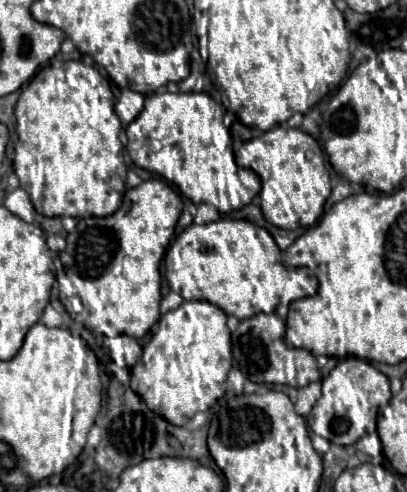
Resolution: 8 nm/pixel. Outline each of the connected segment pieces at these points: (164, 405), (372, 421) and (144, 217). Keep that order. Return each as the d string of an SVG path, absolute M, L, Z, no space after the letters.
M184 301L178 309L172 309L160 317L152 339L144 347L142 363L132 367L132 389L136 389L154 413L160 413L172 425L184 425L194 413L206 411L226 393L226 375L230 367L232 349L226 313L208 301Z
M346 357L340 361L326 379L322 379L322 397L308 415L310 429L336 445L352 445L362 435L374 433L377 429L377 415L380 405L390 401L390 383L384 373L380 373L372 363Z
M148 179L138 187L126 189L122 205L116 213L108 217L78 219L76 231L68 235L70 239L66 237L66 249L60 253L68 281L58 281L59 299L69 315L92 332L108 337L144 337L160 317L160 261L174 235L180 213L180 195L168 183Z

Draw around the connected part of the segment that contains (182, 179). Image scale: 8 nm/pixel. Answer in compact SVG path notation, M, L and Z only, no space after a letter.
M158 91L146 97L144 111L140 113L140 117L136 117L136 123L130 123L128 129L125 129L128 135L126 149L138 167L162 175L164 179L174 183L192 203L210 203L220 213L230 213L251 203L256 195L252 195L250 189L246 189L238 177L238 171L245 168L238 167L235 162L230 129L224 127L222 117L224 117L224 107L216 103L208 93Z

